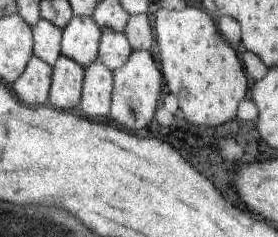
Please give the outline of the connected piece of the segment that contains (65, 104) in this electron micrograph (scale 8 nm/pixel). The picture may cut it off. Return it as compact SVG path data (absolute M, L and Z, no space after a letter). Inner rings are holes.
M64 54L53 67L55 74L49 104L63 111L78 110L83 99L85 67Z

